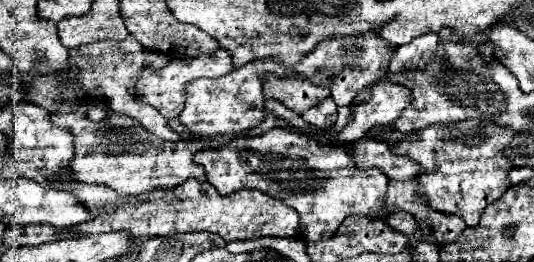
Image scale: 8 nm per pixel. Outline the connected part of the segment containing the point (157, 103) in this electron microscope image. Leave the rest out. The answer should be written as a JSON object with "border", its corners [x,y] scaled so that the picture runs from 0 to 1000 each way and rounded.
{"border":[[[408,191],[404,206],[386,206],[386,214],[371,214],[371,221],[326,221],[318,229],[318,244],[303,267],[270,267],[266,290],[258,298],[258,321],[255,321],[255,344],[258,344],[258,366],[288,405],[311,458],[322,458],[322,450],[333,450],[333,435],[341,427],[345,412],[345,389],[348,389],[348,359],[345,359],[345,321],[363,305],[363,298],[375,298],[375,290],[386,290],[386,298],[412,298],[427,275],[438,267],[438,237],[434,237],[434,206],[427,206],[427,191]]]}

